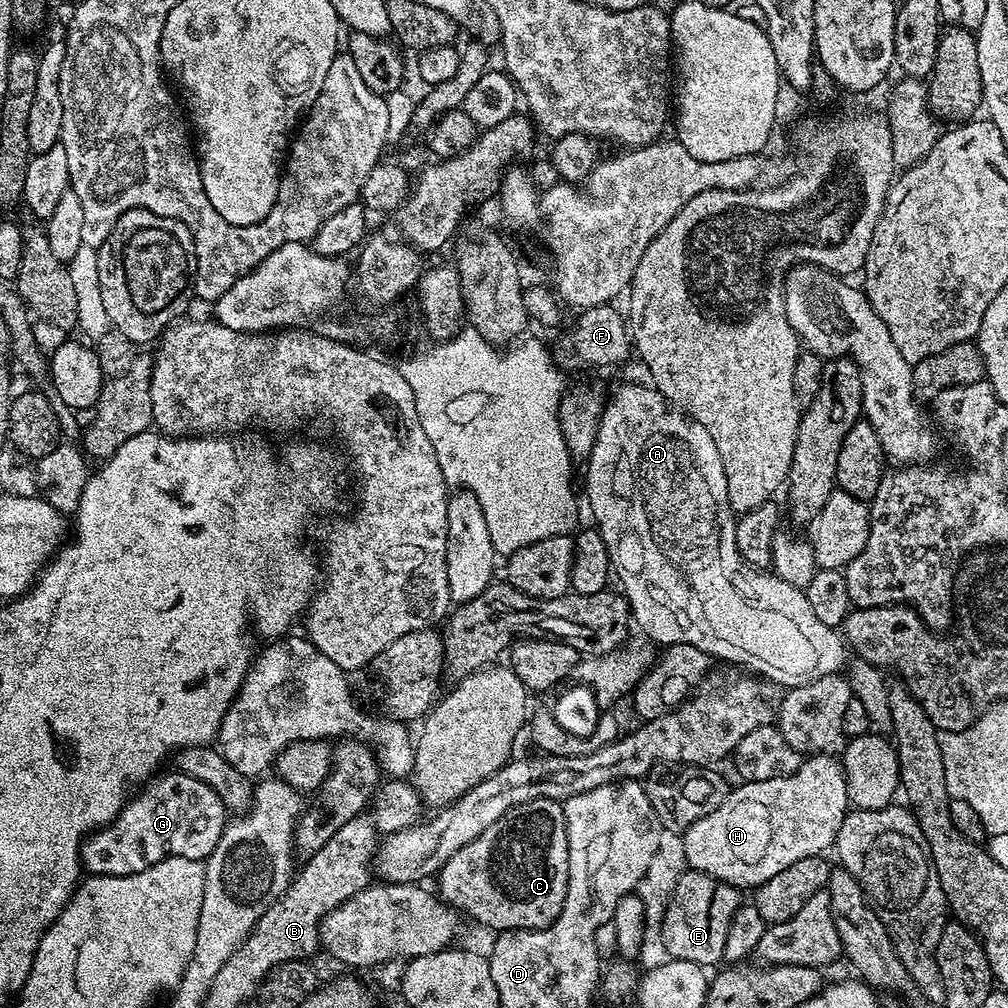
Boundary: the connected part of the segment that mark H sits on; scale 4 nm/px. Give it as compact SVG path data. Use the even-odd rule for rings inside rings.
M812 754L801 763L799 770L789 776L779 776L778 778L770 778L769 780L750 780L747 782L737 783L737 788L733 787L729 791L725 800L717 809L711 810L705 817L698 818L694 824L687 829L682 836L684 842L684 856L693 871L702 874L710 874L715 880L720 880L723 884L732 884L735 888L741 890L755 890L762 882L766 882L766 878L774 878L774 874L779 874L781 870L786 870L786 866L798 862L798 858L810 858L818 856L828 851L835 845L836 835L842 826L842 822L848 817L850 805L848 802L848 791L846 790L846 778L844 777L844 766L839 759L836 760L832 754Z

